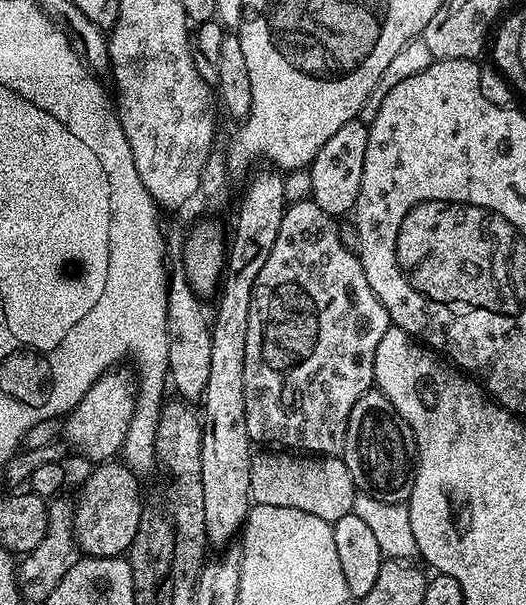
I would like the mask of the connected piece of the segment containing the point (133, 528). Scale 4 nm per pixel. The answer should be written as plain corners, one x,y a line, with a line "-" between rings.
112,461
96,466
83,487
83,497
77,503
76,539
78,550
89,557
111,558
126,554
139,531
139,523
145,516
141,497
140,478
123,463

